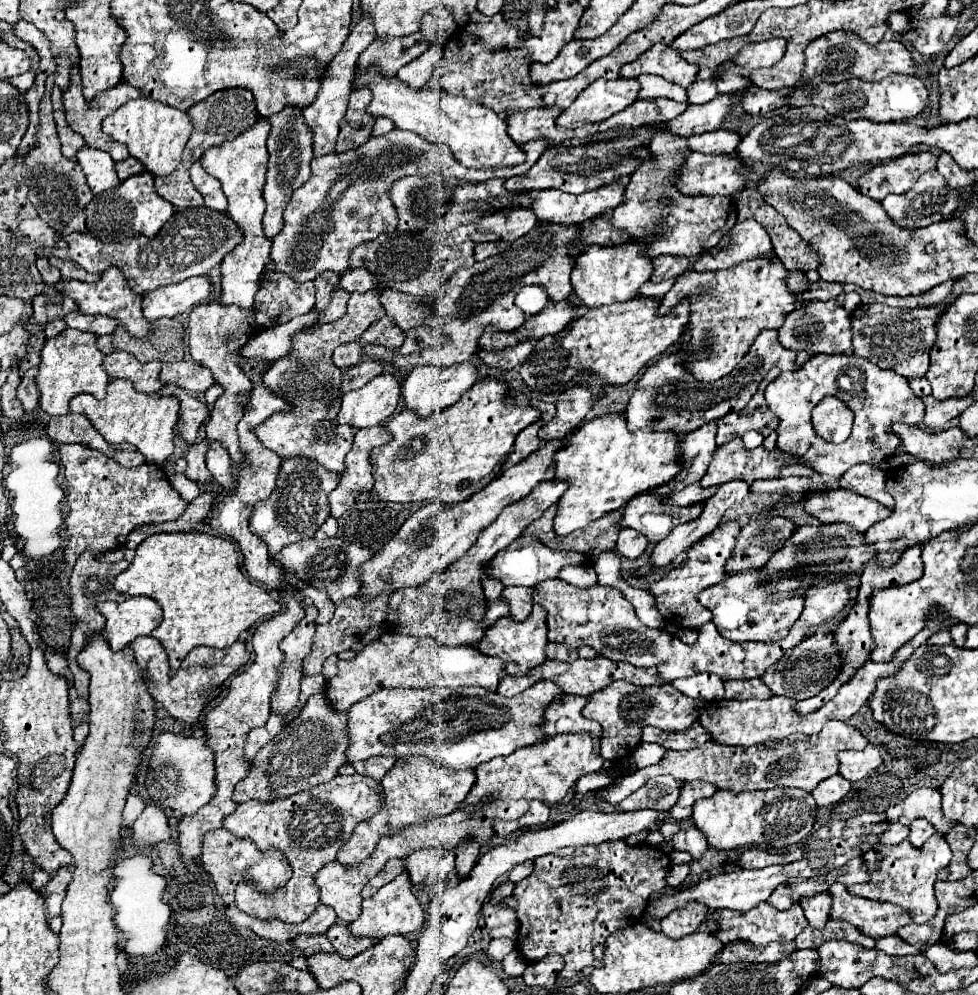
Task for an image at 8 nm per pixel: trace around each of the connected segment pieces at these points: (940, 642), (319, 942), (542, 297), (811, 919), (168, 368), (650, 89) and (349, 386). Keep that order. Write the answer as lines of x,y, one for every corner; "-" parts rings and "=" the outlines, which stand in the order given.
938,630
936,634
932,634
930,638
928,638
928,645
938,645
938,646
945,646
945,645
951,645
952,638
950,638
950,634
948,634
948,630
=
300,934
296,937
296,940
293,940
293,943
306,956
312,956
312,954
318,954
318,952
334,952
334,946
332,946
332,942
328,940
326,934
=
524,286
522,292
516,296
516,306
522,308
528,316
538,314
548,304
550,304
550,300
540,286
=
828,892
812,896
812,898
802,898
800,906
804,908
804,914
808,918
808,924
812,928
824,928
824,924
828,922
828,912
832,906
832,898
828,896
=
180,360
180,362
164,362
160,372
160,382
180,386
190,392
206,392
212,384
212,372
206,366
200,366
192,360
=
640,76
638,78
642,84
642,90
638,94
638,98
670,98
674,102
686,102
686,88
676,86
664,78
656,78
656,76
=
372,360
372,362
360,362
352,368
348,368
344,372
344,380
342,380
342,392
348,392
348,390
356,390
356,388
362,388
364,384
368,384
372,378
376,378
378,374
384,372
384,364
378,362
378,360

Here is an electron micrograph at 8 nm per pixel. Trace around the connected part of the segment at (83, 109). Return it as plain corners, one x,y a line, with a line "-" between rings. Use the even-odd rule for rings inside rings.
74,66
72,72
70,72
70,86
68,86
68,90
64,92
64,96
62,96
64,108
66,108
66,122
68,122
68,126
70,126
74,132
80,132
80,134
82,134
82,138
86,140
86,144
88,144
90,148
104,150
104,152
108,152
114,160
124,160
124,158
128,158
128,148
126,148
124,144
118,144
116,140
112,140
108,134
102,132
102,120
104,120
108,114
112,114
116,110
116,107
118,109
123,105
124,102
128,100
128,96
130,96
130,98
140,98
140,96
144,96
144,92
140,92
138,88
132,88
128,82
122,80
118,86
110,88
108,92
104,90
104,92
96,94
94,100
88,102
88,100
82,96
78,66

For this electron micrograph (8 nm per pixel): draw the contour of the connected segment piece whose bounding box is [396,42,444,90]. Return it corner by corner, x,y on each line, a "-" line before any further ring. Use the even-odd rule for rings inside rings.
432,42
430,48
422,56
418,56
416,60
412,60
404,68
400,68
396,76
414,90
424,88
432,76
436,62
442,58
442,48
444,48
442,42

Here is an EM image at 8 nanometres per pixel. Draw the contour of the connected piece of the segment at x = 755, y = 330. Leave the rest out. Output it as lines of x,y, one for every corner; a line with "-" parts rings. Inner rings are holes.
768,254
768,258
744,260
738,266
732,266
732,270
688,270
684,276
676,278
674,286
660,298
658,314
670,314
680,300
690,302
690,322
678,350
688,354
686,368
696,380
716,382
732,374
762,330
780,330
784,318
796,310
794,294
788,290
786,278
788,270
774,254

